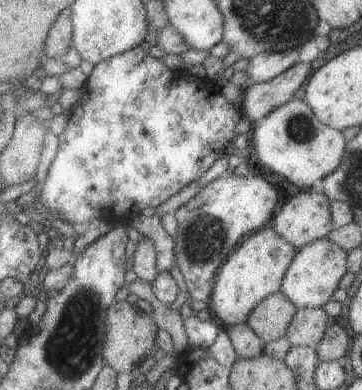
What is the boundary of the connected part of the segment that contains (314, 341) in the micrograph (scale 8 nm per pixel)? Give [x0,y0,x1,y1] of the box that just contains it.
[288,307,334,347]

